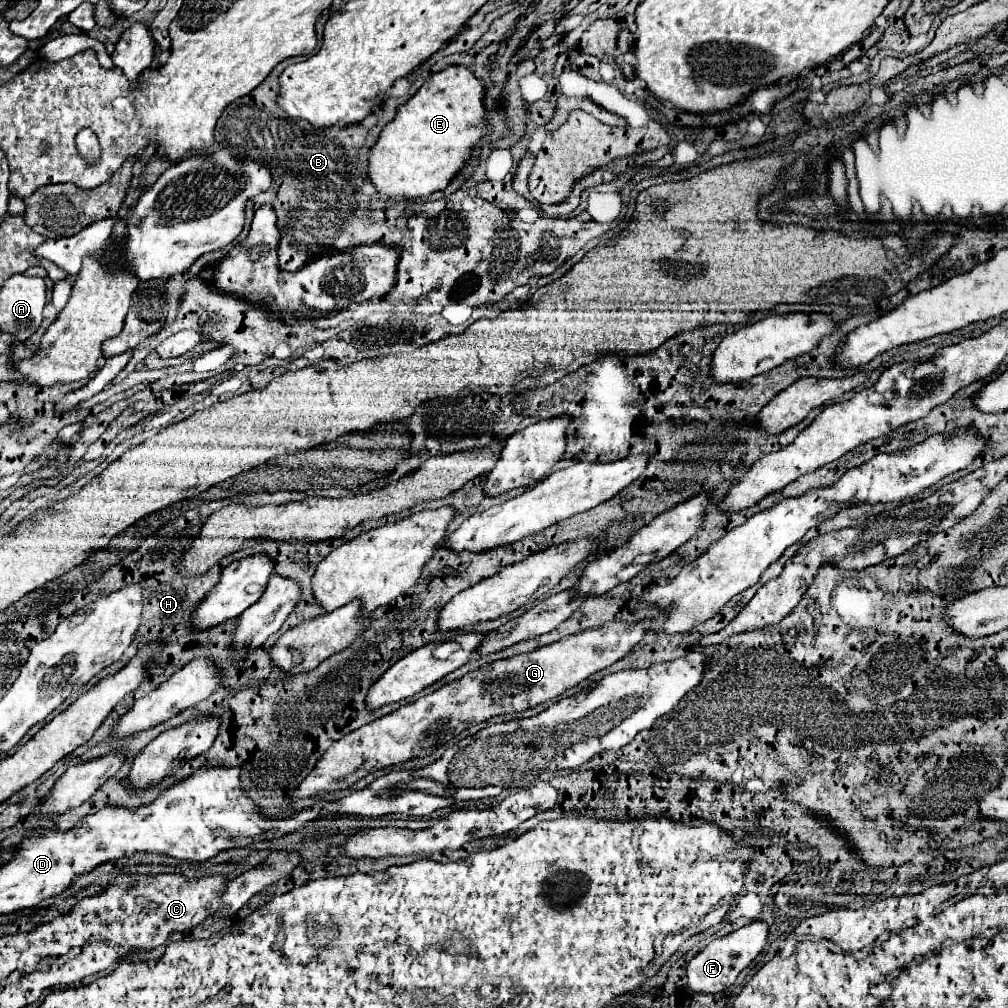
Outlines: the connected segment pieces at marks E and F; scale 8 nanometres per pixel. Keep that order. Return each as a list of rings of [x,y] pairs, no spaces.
[[[450,65],[440,73],[432,73],[418,93],[406,105],[398,107],[396,119],[382,129],[376,145],[370,151],[370,179],[378,191],[378,197],[384,201],[392,197],[414,199],[428,197],[434,191],[444,191],[456,173],[470,161],[476,143],[490,133],[484,97],[486,89],[482,81],[476,79],[468,67]]]
[[[752,921],[750,925],[732,931],[726,937],[714,939],[706,947],[702,947],[686,965],[686,977],[688,977],[688,989],[694,993],[716,993],[726,987],[730,987],[742,969],[746,969],[752,959],[762,951],[762,947],[768,941],[768,925],[760,921]]]

